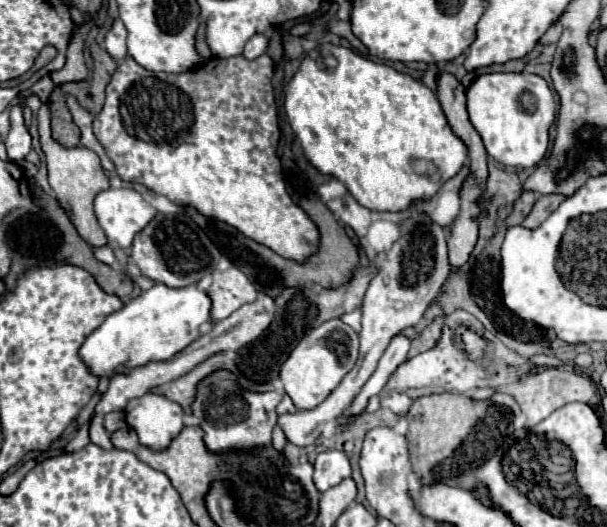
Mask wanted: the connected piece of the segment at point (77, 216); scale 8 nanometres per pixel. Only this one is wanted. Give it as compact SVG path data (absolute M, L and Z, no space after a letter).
M43 104L39 108L37 114L39 120L39 140L41 140L41 148L45 152L47 158L47 172L49 172L49 184L59 200L59 204L63 206L63 210L67 210L71 222L75 224L79 236L93 248L101 248L107 246L107 236L101 230L95 214L93 214L93 200L101 190L109 188L109 180L103 174L103 168L99 164L99 156L85 148L85 146L77 146L77 148L63 148L59 146L53 138L51 138L51 128L49 128L49 106Z

